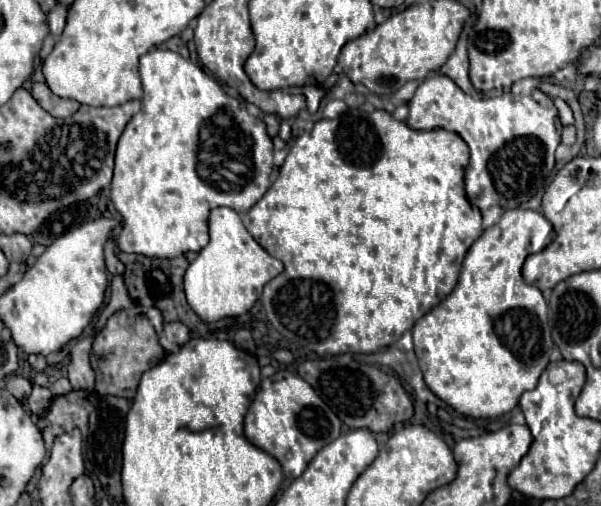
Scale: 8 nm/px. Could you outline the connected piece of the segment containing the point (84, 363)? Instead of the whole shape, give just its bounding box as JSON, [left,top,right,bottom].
[68,335,94,389]

